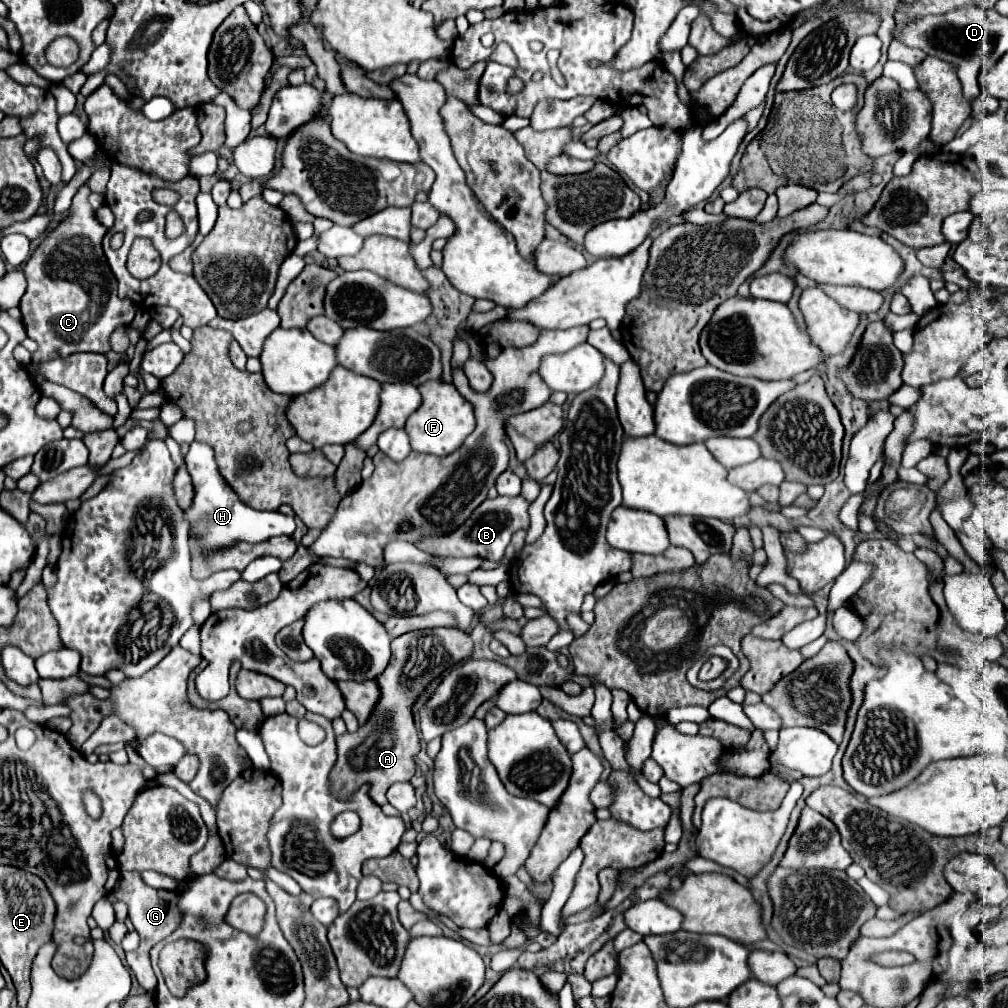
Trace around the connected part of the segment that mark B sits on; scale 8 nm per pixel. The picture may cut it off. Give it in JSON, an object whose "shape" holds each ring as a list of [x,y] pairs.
{"shape":[[[497,496],[495,500],[485,500],[473,514],[471,518],[457,528],[455,532],[441,536],[441,538],[423,538],[417,546],[429,554],[449,554],[449,556],[483,556],[491,562],[499,562],[503,558],[503,552],[507,544],[511,542],[511,536],[529,526],[529,514],[527,514],[529,502],[523,496]]]}

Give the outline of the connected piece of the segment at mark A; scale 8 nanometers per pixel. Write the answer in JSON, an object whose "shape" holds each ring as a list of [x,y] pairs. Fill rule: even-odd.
{"shape":[[[429,628],[407,632],[391,642],[393,660],[389,668],[377,678],[381,688],[381,700],[373,712],[373,718],[361,726],[355,734],[345,732],[337,738],[337,764],[331,770],[331,790],[335,796],[345,798],[353,794],[361,784],[369,784],[369,796],[383,806],[385,792],[395,782],[409,782],[415,774],[415,756],[419,752],[419,736],[411,716],[413,700],[423,692],[423,688],[455,666],[457,662],[465,660],[473,652],[473,642],[469,634],[457,628]],[[425,636],[425,658],[411,658],[413,644]]]}

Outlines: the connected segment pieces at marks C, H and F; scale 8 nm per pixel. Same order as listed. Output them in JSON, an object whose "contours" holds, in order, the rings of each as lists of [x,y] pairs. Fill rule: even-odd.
{"contours":[[[[87,186],[79,188],[67,220],[59,222],[25,262],[23,274],[27,278],[27,290],[19,308],[27,336],[39,344],[33,360],[49,360],[75,352],[105,354],[111,350],[111,334],[119,326],[129,326],[137,314],[137,306],[131,300],[117,296],[117,278],[109,272],[101,248],[107,228],[97,222],[95,210],[87,202],[89,192]]],[[[199,440],[191,442],[191,448],[185,456],[193,486],[195,486],[195,498],[193,508],[189,508],[185,514],[191,522],[191,532],[199,538],[199,546],[203,550],[215,550],[223,548],[235,542],[263,542],[273,536],[291,536],[295,532],[295,516],[285,516],[281,512],[261,512],[253,510],[251,506],[243,504],[239,496],[229,488],[229,484],[219,474],[213,448],[209,444],[201,444]]],[[[433,380],[429,384],[423,384],[419,390],[423,394],[423,404],[405,422],[405,432],[411,438],[411,448],[423,454],[447,456],[455,452],[465,442],[465,438],[473,432],[475,428],[473,406],[457,392],[453,384],[447,384],[447,382]]]]}

